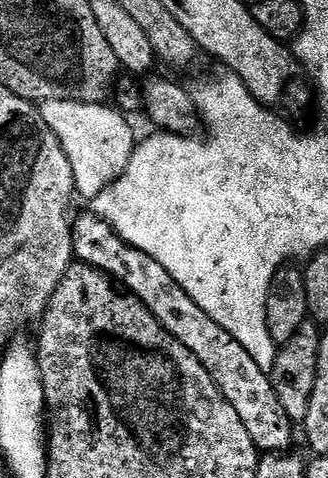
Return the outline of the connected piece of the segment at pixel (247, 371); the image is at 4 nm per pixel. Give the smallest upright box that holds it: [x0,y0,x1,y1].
[72,211,296,454]

